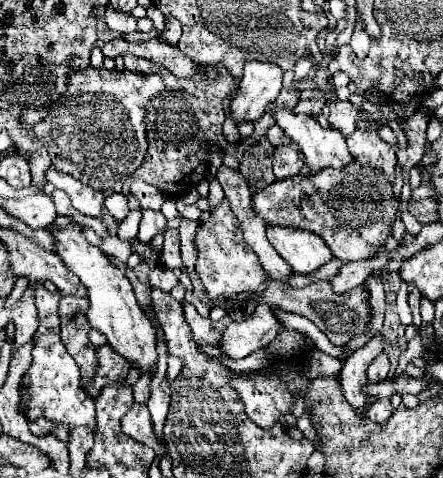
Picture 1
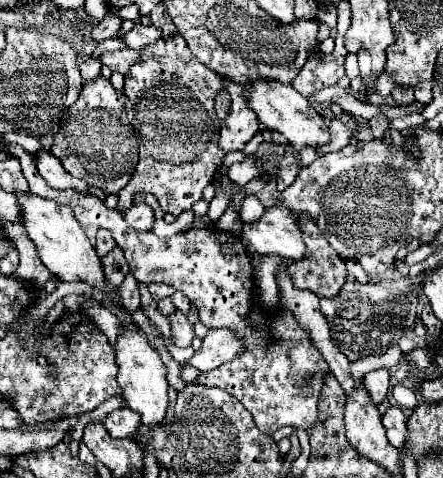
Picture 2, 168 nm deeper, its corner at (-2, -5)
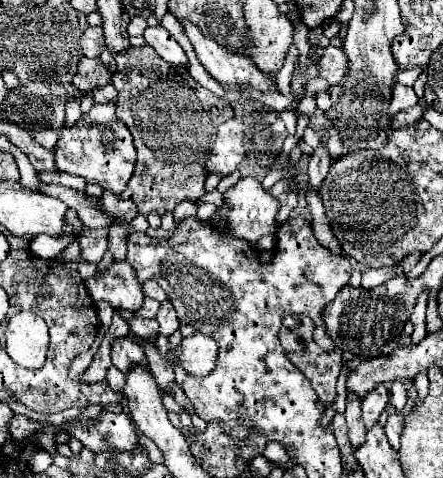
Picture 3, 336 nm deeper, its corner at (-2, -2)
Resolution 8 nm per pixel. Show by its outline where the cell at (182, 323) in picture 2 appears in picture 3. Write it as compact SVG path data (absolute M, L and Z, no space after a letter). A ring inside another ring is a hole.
M163 301L159 311L157 311L157 323L159 323L159 333L161 335L171 335L179 329L179 321L177 321L177 315L175 315L175 309L169 301Z

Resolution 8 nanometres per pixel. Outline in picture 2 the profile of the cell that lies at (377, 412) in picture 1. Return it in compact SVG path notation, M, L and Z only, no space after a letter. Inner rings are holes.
M391 406L381 416L381 420L383 420L383 428L387 430L389 444L393 444L395 448L401 448L405 442L405 420L407 420L407 416L397 406Z

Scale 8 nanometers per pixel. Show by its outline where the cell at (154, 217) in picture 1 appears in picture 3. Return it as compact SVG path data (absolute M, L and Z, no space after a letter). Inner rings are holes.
M103 191L103 195L101 195L101 207L105 207L105 211L107 211L107 215L111 219L121 219L125 223L133 221L135 215L137 215L135 203L119 199L117 195L113 195L113 191Z

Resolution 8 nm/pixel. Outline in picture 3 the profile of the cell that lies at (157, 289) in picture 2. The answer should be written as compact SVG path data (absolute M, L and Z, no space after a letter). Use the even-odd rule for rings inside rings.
M145 281L145 283L143 283L143 293L145 293L147 297L151 297L151 299L157 299L157 301L165 301L165 299L167 299L165 291L163 291L157 283L153 283L153 281Z

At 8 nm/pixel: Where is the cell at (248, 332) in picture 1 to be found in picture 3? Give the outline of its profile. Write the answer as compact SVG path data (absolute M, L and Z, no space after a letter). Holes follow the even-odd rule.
M193 333L191 337L185 337L181 341L181 355L179 363L181 367L195 377L205 377L213 371L217 363L217 343L213 337L203 333Z

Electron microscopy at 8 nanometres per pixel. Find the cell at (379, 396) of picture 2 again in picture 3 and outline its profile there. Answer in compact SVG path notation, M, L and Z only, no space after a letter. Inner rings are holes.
M379 385L369 395L365 395L365 399L361 401L361 411L363 411L363 423L367 429L373 427L373 423L377 423L387 403L389 403L389 391L385 385Z

